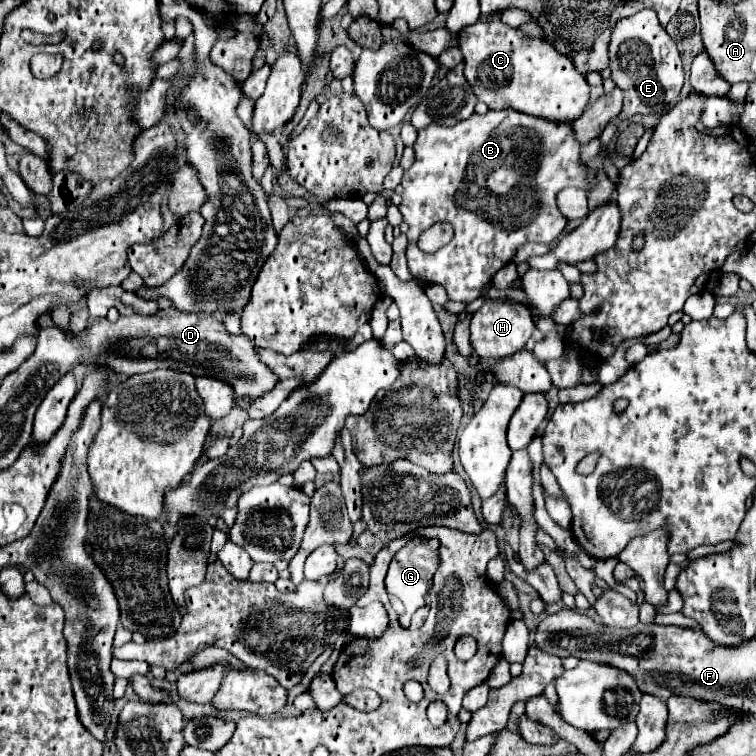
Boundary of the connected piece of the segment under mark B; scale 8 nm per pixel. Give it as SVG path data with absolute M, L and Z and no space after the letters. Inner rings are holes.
M490 109L486 115L472 113L468 119L460 121L460 123L456 123L456 125L452 125L452 127L446 127L446 125L440 125L440 123L432 123L432 125L428 125L428 127L420 129L420 131L418 131L418 139L416 139L416 143L414 143L416 161L412 163L410 169L404 171L404 177L402 177L402 187L404 187L404 191L402 191L402 203L400 203L400 211L402 211L402 215L404 215L404 223L408 225L406 235L408 235L410 245L408 245L406 257L408 257L408 269L410 269L410 273L412 273L416 279L424 281L424 283L438 283L438 285L442 285L442 287L446 289L446 293L448 293L448 299L452 299L452 301L470 303L470 301L478 299L478 297L482 295L484 287L488 287L488 285L492 283L492 277L496 275L496 271L502 269L504 265L508 265L508 263L514 259L518 247L522 247L524 243L552 243L558 235L564 233L564 229L566 229L566 225L568 225L568 219L560 213L560 209L558 209L558 205L556 205L556 195L558 195L558 191L564 189L564 187L580 187L580 189L586 189L586 191L590 189L590 171L588 171L588 167L580 161L580 147L582 147L582 145L576 143L574 131L572 131L572 125L570 125L570 123L548 123L546 119L532 117L532 115L524 115L524 113L520 113L520 111L492 111L492 109ZM436 221L448 221L448 223L454 227L454 237L452 237L452 241L450 241L446 247L438 249L436 253L424 253L424 251L420 251L420 249L416 247L416 241L418 241L420 233L422 233L424 229L428 229L428 227L430 227L432 223L436 223Z

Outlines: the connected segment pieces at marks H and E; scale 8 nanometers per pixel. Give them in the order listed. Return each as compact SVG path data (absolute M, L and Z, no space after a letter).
M496 299L496 301L486 301L470 321L470 343L474 351L482 359L502 359L510 357L516 351L526 347L526 341L534 333L536 325L532 321L530 309L524 303L512 301L512 299Z
M644 9L632 17L624 17L614 25L610 45L608 45L608 55L610 55L612 79L620 89L624 89L624 107L620 115L604 129L602 137L606 141L614 137L618 125L624 119L630 119L636 113L664 111L668 105L672 105L678 99L678 93L684 83L682 61L676 43L668 37L664 27L658 23L656 11L652 9Z

